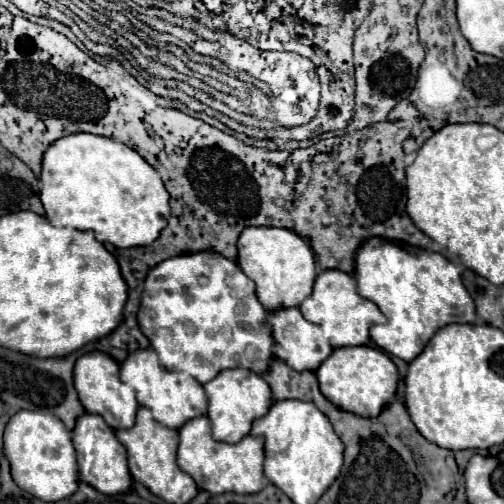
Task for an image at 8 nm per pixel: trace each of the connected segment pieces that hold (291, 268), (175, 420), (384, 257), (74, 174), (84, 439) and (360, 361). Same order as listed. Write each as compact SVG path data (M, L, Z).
M246 228L238 240L238 266L256 282L260 304L268 312L294 308L312 294L316 280L316 260L308 242L284 228Z
M152 348L132 352L120 366L120 378L124 380L124 384L128 384L136 390L138 404L150 408L154 420L168 426L168 428L178 430L188 420L206 414L208 398L206 398L206 392L204 392L202 384L196 382L186 372L168 372L168 370L164 370Z
M372 238L360 246L354 278L358 294L372 300L386 316L384 324L370 328L370 338L378 348L404 362L412 362L442 326L476 322L474 300L468 296L456 266L440 254Z
M76 134L56 140L42 160L42 192L40 200L46 208L46 218L54 226L68 226L76 230L94 232L96 240L114 244L116 248L134 248L152 244L160 232L166 228L170 218L168 192L158 176L158 172L132 148L120 144L112 138L94 134Z
M88 412L80 416L80 420L76 420L76 428L72 430L72 442L76 448L82 482L90 484L92 488L108 496L124 494L132 488L132 476L126 462L126 448L118 442L114 430L104 422L102 416L88 414Z
M350 346L350 348L336 348L328 360L320 364L316 370L322 394L336 404L338 408L358 414L362 418L374 418L382 412L386 404L396 394L398 386L398 370L394 362L378 348L372 346Z

